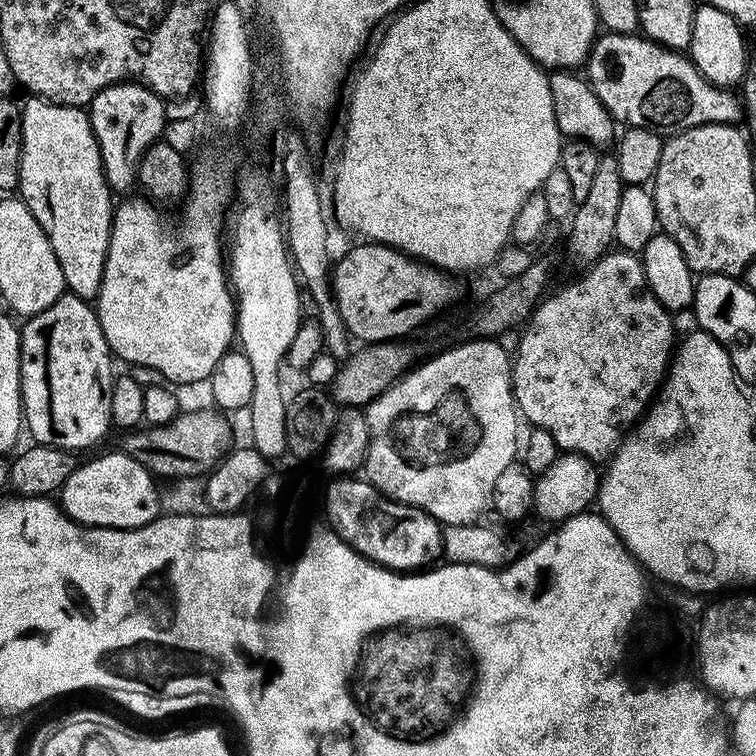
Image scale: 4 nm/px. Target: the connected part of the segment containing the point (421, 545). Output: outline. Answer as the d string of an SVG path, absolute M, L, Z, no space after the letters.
M342 476L325 487L324 503L333 529L356 552L392 571L414 572L423 569L442 552L442 526L428 512L398 503L377 491L371 481Z

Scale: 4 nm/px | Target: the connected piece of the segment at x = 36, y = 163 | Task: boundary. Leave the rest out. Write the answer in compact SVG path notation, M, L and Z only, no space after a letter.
M28 98L28 101L23 101L20 114L18 196L24 201L30 214L34 214L38 226L42 226L54 250L54 258L64 275L67 291L81 298L95 297L100 289L100 275L104 272L104 256L108 252L114 196L104 180L100 147L84 108L67 108L65 104L51 104L49 100L39 98Z

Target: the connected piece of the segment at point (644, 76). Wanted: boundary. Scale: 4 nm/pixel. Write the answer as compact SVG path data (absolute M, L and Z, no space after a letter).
M605 31L603 34L597 35L596 42L592 46L592 52L588 55L586 61L587 68L586 79L592 85L594 94L603 102L613 120L616 122L625 120L623 123L629 128L649 128L661 134L675 134L690 130L694 126L702 126L703 124L736 124L742 116L741 97L735 91L729 90L727 87L714 85L708 81L683 51L674 48L663 48L660 44L656 44L640 34Z

